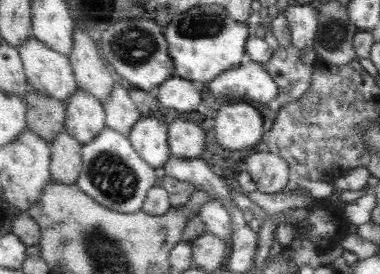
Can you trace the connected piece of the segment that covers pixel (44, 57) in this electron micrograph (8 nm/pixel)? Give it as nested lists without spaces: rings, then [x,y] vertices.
[[[35,36],[18,50],[24,61],[27,79],[39,93],[66,105],[68,99],[80,89],[69,56],[55,51]]]

